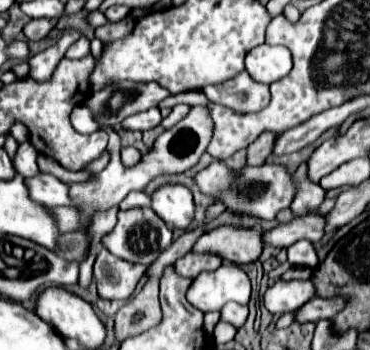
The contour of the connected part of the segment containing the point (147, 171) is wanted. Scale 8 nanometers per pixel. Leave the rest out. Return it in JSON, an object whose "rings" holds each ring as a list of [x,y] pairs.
{"rings":[[[195,105],[177,125],[173,125],[171,129],[163,131],[157,137],[157,141],[153,143],[149,153],[143,155],[143,159],[137,165],[125,167],[121,163],[121,144],[118,134],[108,125],[104,125],[102,129],[109,137],[107,145],[107,150],[111,151],[109,165],[101,173],[95,173],[89,181],[71,183],[71,189],[69,189],[71,197],[77,201],[77,209],[87,217],[91,217],[95,209],[107,209],[111,205],[121,203],[129,191],[137,191],[137,189],[143,191],[149,185],[149,181],[153,181],[159,175],[173,175],[173,173],[189,171],[191,167],[195,167],[199,163],[201,155],[207,151],[209,139],[213,139],[213,121],[209,119],[209,107]]]}

